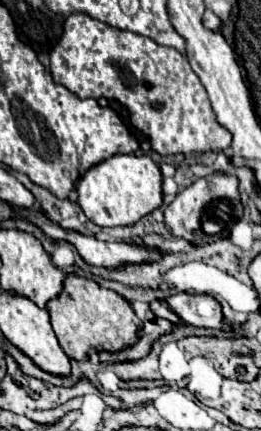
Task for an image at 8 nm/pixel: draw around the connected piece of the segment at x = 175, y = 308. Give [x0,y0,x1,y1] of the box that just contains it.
[165,293,231,329]

